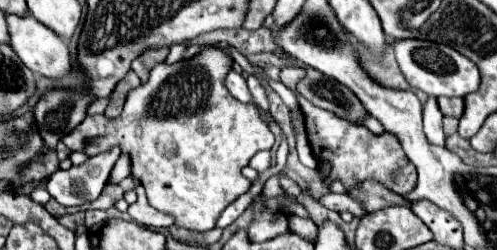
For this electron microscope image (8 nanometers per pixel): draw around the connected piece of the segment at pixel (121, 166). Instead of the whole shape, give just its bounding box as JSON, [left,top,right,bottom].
[109,153,131,184]

